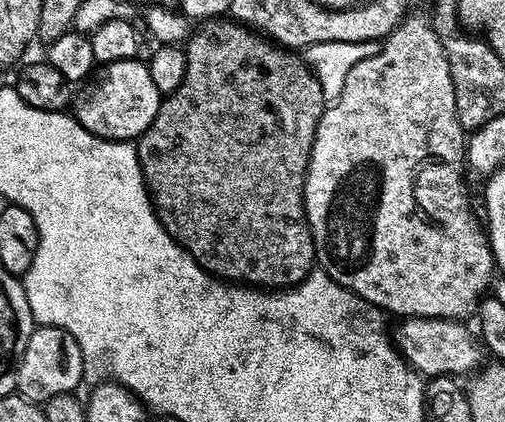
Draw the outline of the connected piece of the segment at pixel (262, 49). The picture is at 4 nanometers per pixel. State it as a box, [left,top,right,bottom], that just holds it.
[136,18,328,290]

